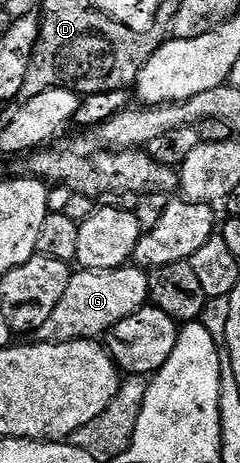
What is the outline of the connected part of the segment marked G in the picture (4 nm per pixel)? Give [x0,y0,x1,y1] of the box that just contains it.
[40,266,150,342]

